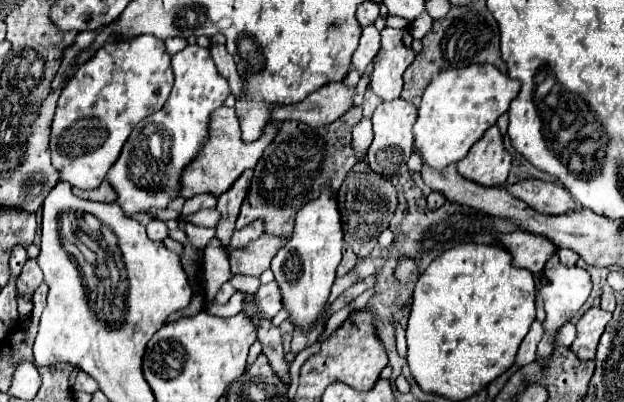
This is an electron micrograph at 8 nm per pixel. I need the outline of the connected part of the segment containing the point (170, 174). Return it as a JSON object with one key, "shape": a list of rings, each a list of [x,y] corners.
{"shape":[[[198,44],[186,46],[172,56],[172,68],[176,80],[164,108],[144,118],[132,130],[120,158],[106,176],[112,188],[116,188],[118,204],[124,208],[126,216],[134,216],[148,208],[166,208],[178,198],[180,172],[208,138],[208,116],[230,96],[228,80],[218,74],[208,48],[200,48]]]}

